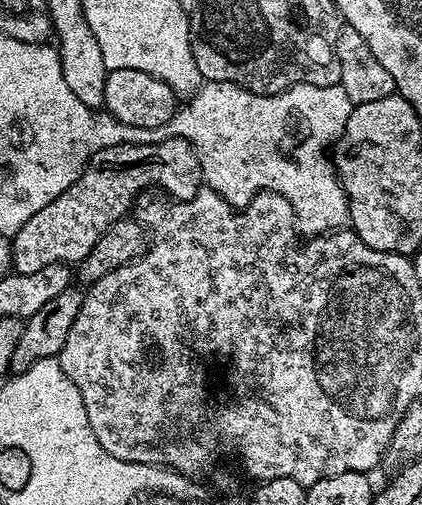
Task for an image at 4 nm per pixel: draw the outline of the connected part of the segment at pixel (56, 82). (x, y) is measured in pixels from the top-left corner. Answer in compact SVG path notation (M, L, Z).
M22 42L16 44L16 63L24 63L24 67L32 67L32 63L36 63L36 67L40 66L40 75L20 75L20 143L44 143L44 135L40 135L40 139L32 135L32 127L36 127L32 119L52 119L52 127L48 127L52 135L60 135L60 139L84 139L84 151L80 151L80 155L72 155L72 163L81 163L80 167L64 167L64 171L76 171L78 179L94 153L103 148L120 144L160 144L162 139L184 139L192 144L200 157L203 182L233 207L243 209L261 191L273 191L290 201L293 216L305 236L323 235L343 228L349 222L348 198L330 158L330 152L346 129L346 121L354 106L350 97L346 97L346 89L342 89L339 83L325 87L299 83L276 95L259 95L233 83L205 82L185 102L189 103L185 107L183 104L176 110L174 117L166 121L166 125L150 128L126 125L107 113L95 114L98 116L90 119L91 108L84 106L75 96L66 82L64 72L58 69L55 62L43 61L39 51L39 48Z

